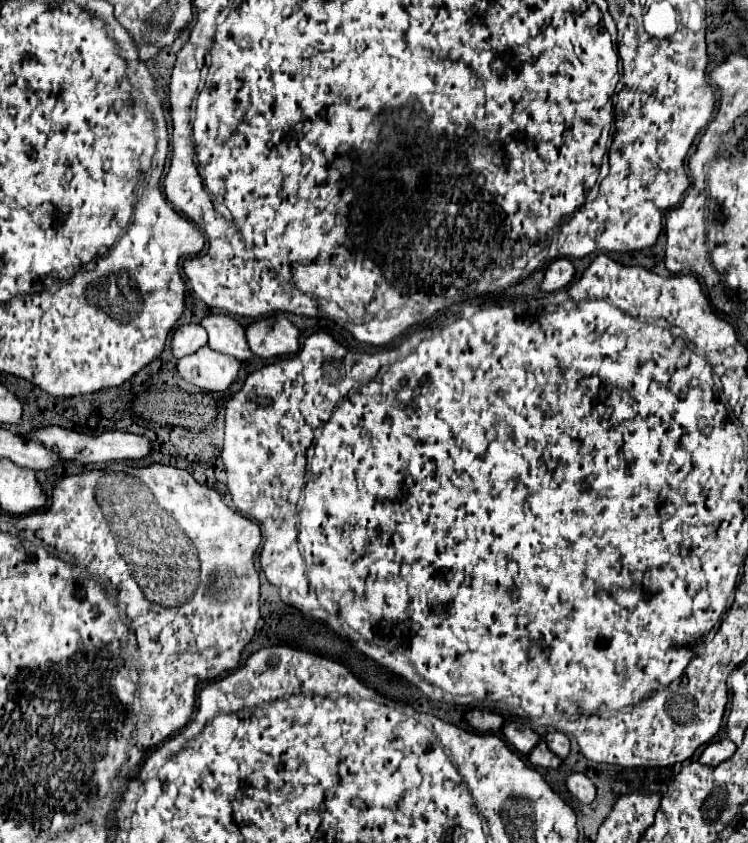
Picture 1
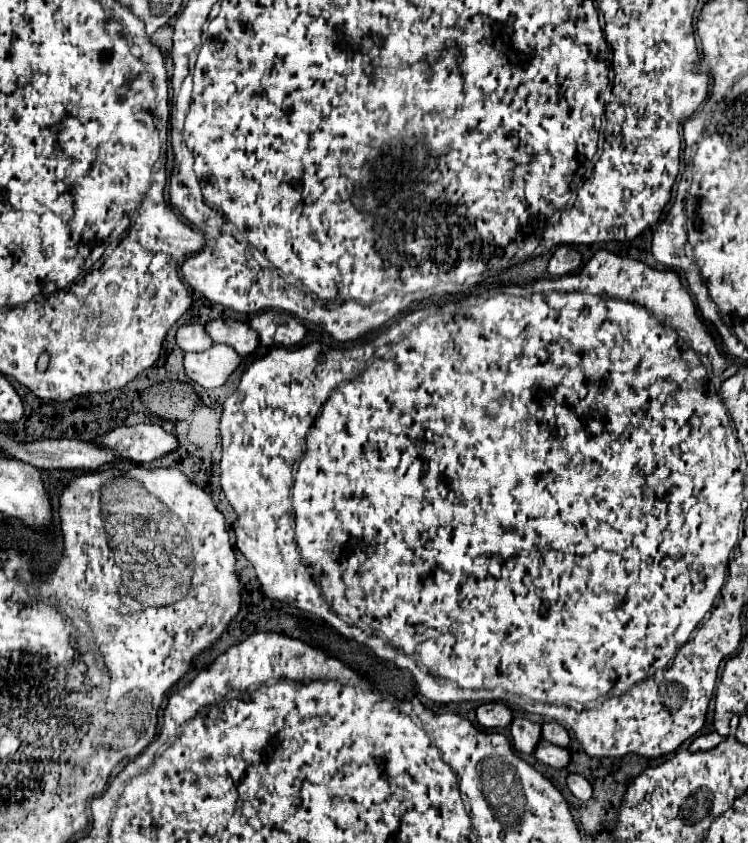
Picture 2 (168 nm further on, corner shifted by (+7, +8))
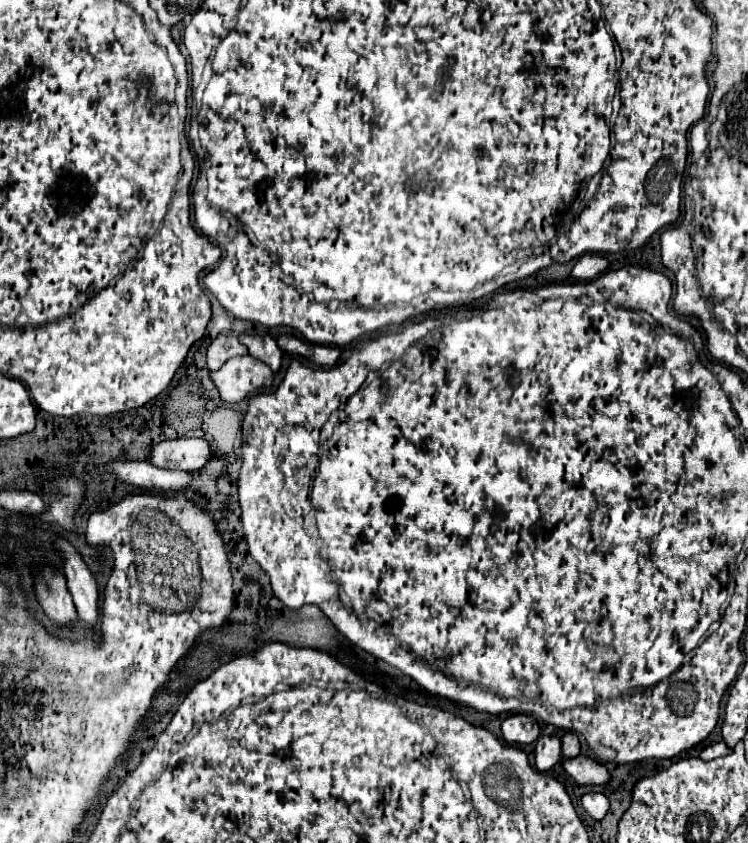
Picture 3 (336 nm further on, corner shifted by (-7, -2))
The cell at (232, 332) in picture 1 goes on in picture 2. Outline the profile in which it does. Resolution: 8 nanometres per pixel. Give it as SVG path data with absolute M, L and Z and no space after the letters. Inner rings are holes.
M215 319L205 325L205 333L213 339L213 343L225 343L233 347L241 357L253 353L259 345L257 333L249 329L247 323L233 319Z

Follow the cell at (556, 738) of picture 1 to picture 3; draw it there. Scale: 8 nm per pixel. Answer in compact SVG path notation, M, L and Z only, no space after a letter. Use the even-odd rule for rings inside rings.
M565 733L561 743L563 743L563 757L565 759L573 759L579 755L581 745L579 745L579 737L575 733Z

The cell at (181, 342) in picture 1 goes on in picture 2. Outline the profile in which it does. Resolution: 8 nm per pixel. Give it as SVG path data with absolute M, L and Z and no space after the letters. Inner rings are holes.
M187 323L187 325L181 325L177 329L177 345L183 349L183 351L193 351L193 353L199 353L199 351L207 351L213 341L209 341L209 337L205 337L205 331L203 331L203 325L199 323Z

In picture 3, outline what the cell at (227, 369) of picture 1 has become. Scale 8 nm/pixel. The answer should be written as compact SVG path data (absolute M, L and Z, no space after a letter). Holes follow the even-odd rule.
M243 355L229 359L219 371L213 371L211 379L219 387L223 401L239 403L249 393L261 387L271 387L273 371L263 361L251 355Z

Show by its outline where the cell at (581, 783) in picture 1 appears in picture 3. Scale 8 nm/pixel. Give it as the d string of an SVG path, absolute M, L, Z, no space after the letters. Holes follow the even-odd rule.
M587 793L587 795L583 795L581 805L595 821L601 821L609 811L609 799L603 793Z

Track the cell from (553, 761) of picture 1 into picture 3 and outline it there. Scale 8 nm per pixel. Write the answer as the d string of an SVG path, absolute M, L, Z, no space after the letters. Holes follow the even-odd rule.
M579 755L575 759L563 759L563 767L579 785L605 785L611 779L607 767L587 755Z

